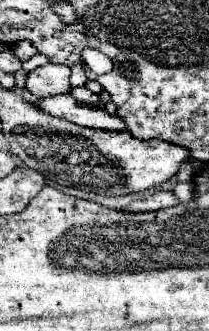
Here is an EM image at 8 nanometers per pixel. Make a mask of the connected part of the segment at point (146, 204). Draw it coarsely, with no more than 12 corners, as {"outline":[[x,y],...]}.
{"outline":[[171,192],[131,202],[125,212],[153,212],[175,206]]}

